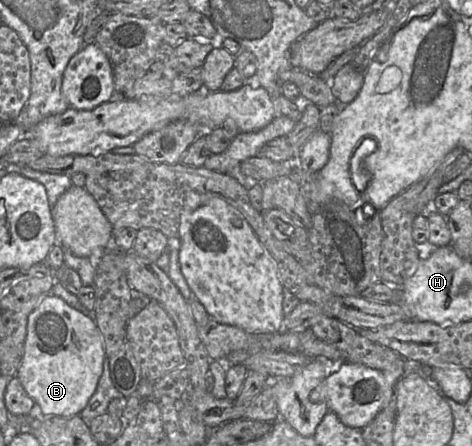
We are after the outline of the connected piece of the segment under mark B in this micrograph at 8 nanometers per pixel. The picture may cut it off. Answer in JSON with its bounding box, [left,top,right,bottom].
[16,296,104,417]

